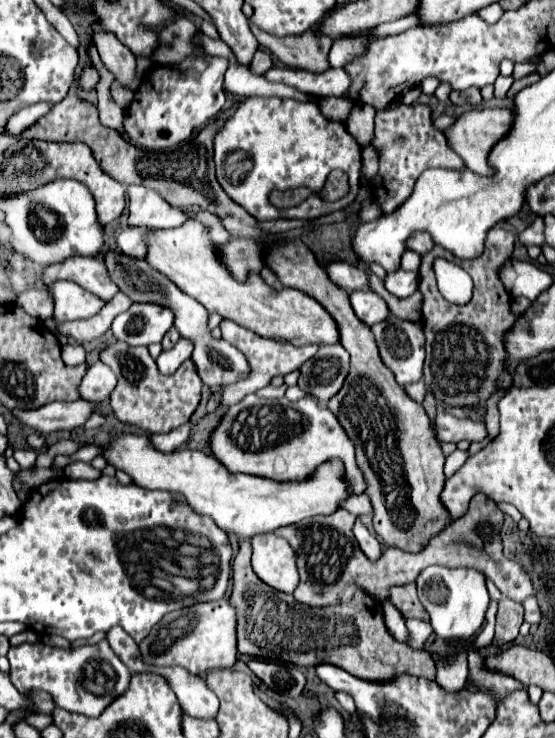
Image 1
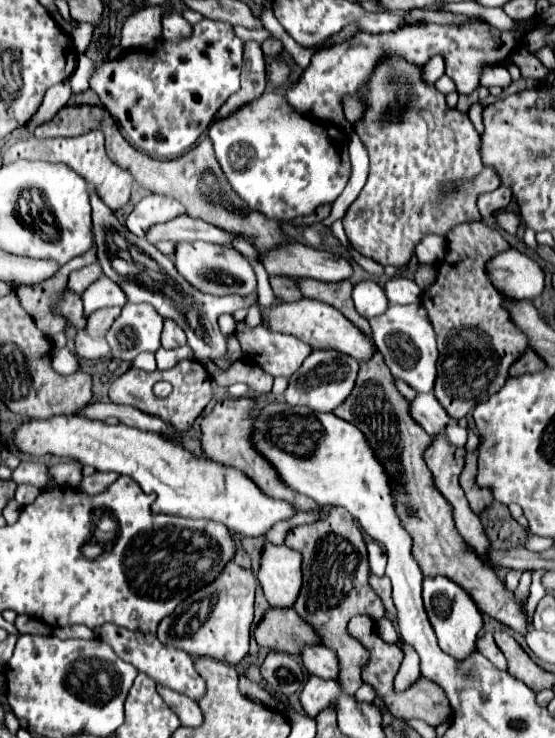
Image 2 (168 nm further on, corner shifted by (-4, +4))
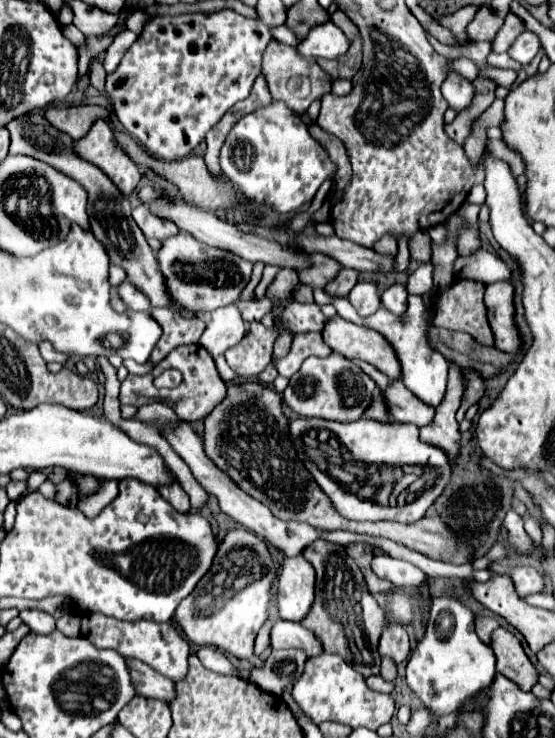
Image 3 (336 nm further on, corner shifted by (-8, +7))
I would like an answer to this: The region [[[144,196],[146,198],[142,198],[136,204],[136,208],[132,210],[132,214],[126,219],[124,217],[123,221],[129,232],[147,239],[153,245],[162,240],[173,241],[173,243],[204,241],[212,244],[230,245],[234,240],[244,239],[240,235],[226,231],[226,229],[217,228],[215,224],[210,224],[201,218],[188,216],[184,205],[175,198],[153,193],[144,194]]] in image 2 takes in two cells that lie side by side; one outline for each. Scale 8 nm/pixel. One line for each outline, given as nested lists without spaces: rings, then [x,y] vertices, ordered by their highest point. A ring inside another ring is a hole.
[[[144,194],[132,214],[128,218],[123,218],[125,226],[129,232],[135,236],[145,238],[153,226],[168,222],[173,218],[184,215],[186,210],[184,205],[171,197],[164,197],[159,194]]]
[[[184,213],[184,215],[168,222],[153,226],[145,239],[153,245],[162,240],[173,241],[173,243],[204,241],[212,244],[230,245],[234,240],[244,238],[228,232],[226,229],[217,228],[215,224],[210,224],[201,218],[194,218]]]

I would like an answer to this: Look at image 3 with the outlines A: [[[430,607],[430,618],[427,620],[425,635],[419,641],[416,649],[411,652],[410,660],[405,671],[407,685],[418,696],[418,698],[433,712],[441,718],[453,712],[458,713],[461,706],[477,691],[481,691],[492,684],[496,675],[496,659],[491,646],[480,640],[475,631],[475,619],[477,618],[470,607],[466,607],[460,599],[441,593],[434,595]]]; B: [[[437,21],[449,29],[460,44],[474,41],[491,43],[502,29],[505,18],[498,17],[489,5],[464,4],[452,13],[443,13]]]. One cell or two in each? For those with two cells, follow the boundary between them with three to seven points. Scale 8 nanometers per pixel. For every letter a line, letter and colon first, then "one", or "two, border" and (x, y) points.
A: one
B: two, border (480, 4), (473, 18), (465, 26), (465, 33), (469, 40)

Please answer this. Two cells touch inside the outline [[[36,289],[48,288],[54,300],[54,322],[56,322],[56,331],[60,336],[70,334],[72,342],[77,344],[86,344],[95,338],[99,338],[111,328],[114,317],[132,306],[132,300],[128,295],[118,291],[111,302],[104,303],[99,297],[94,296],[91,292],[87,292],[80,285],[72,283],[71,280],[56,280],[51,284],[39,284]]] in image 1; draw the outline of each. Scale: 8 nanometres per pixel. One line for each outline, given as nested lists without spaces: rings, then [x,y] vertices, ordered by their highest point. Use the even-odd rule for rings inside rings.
[[[56,280],[51,284],[39,284],[36,289],[48,288],[54,300],[53,318],[60,322],[83,320],[100,312],[104,301],[87,292],[71,280]]]
[[[118,291],[111,302],[105,303],[100,312],[90,318],[69,322],[60,322],[54,319],[56,331],[62,337],[64,334],[70,334],[72,342],[84,345],[86,342],[104,335],[111,328],[114,317],[128,310],[130,306],[132,306],[132,300],[128,295]]]

